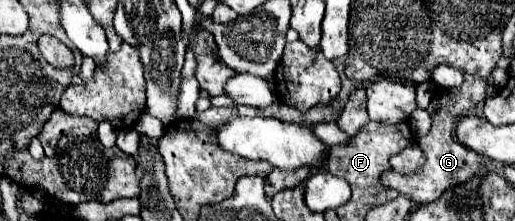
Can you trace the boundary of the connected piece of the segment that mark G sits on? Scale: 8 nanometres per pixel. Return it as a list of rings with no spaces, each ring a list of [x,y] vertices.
[[[464,72],[464,82],[456,88],[448,88],[448,90],[436,90],[432,96],[430,106],[426,108],[430,118],[432,118],[432,128],[428,134],[416,138],[416,144],[420,146],[420,150],[424,152],[426,160],[424,166],[412,174],[398,174],[396,170],[388,170],[382,174],[382,184],[388,188],[396,188],[398,192],[410,196],[416,204],[426,204],[426,202],[434,202],[436,198],[442,196],[442,192],[448,186],[454,184],[462,184],[468,178],[472,178],[478,172],[484,172],[484,156],[468,150],[466,146],[462,146],[456,138],[454,138],[454,128],[458,124],[460,118],[464,118],[468,114],[468,110],[476,108],[478,102],[484,102],[486,98],[490,98],[492,94],[488,92],[490,84],[486,78],[478,78],[472,74]]]

